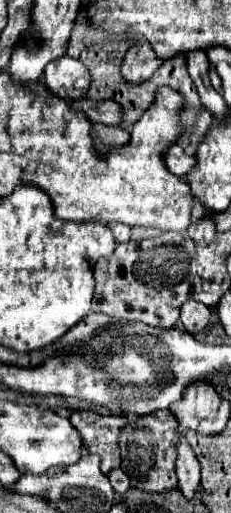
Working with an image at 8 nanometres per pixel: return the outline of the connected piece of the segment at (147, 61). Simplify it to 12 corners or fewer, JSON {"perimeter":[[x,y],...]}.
{"perimeter":[[146,41],[128,49],[124,81],[148,81],[162,61]]}

